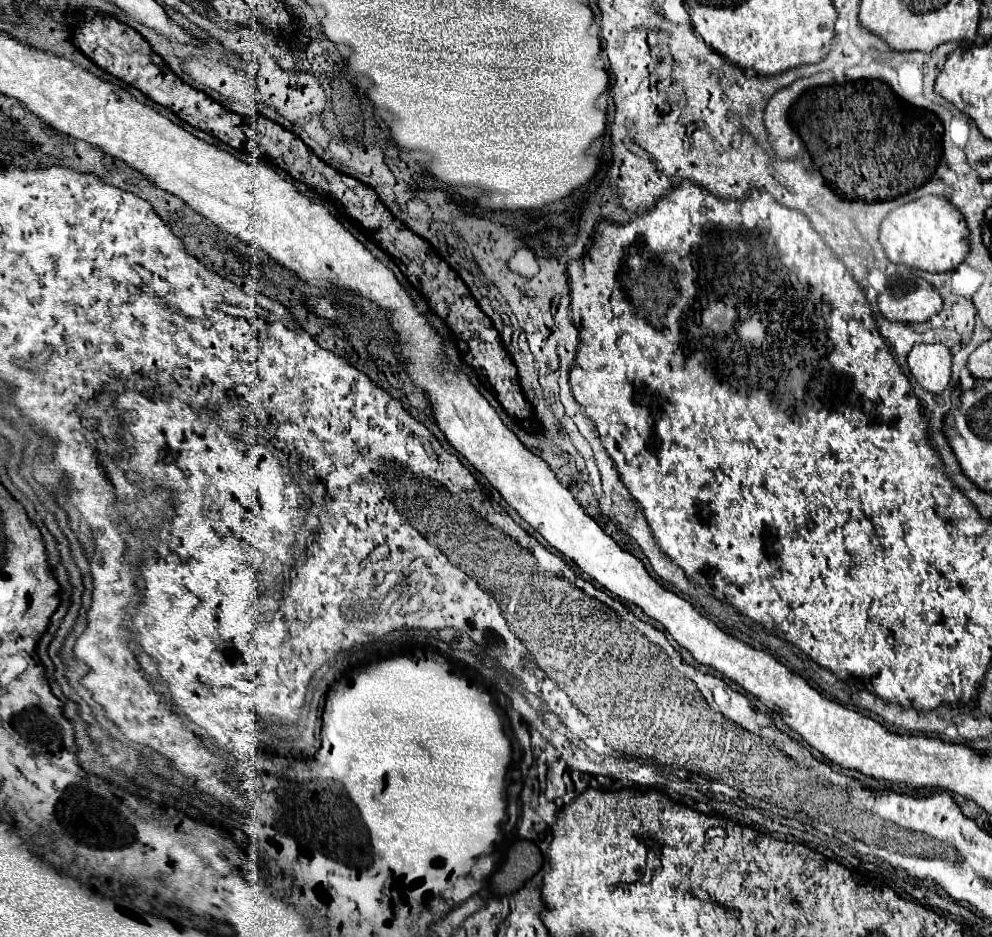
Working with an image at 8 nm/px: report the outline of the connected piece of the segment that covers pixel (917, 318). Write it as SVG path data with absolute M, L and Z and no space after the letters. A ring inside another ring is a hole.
M918 274L890 276L886 292L878 298L880 312L892 322L926 322L942 310L938 290Z

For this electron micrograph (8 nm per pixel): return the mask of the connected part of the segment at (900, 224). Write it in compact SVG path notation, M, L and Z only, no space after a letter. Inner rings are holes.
M922 196L888 214L880 228L880 244L896 264L908 264L926 272L954 270L970 252L968 226L960 210L944 196Z

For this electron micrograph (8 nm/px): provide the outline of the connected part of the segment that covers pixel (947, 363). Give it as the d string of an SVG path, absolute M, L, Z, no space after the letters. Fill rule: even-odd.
M918 344L908 354L908 366L920 386L940 394L952 376L952 352L944 344Z

